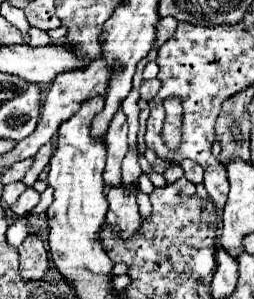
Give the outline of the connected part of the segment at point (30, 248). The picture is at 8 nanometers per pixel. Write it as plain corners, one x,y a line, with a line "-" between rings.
30,234
20,246
20,274
24,280
40,280
48,270
48,250
40,236

